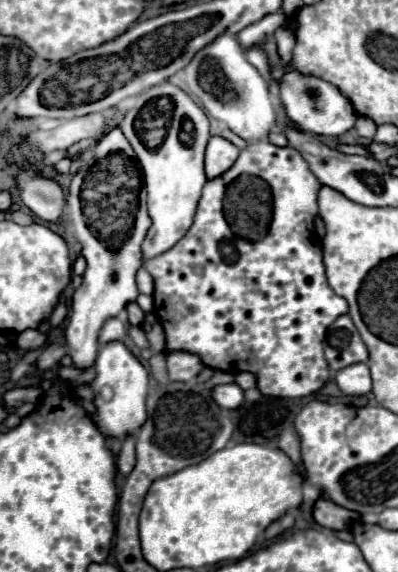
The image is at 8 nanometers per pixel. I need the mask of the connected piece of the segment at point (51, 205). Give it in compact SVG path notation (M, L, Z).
M21 171L17 177L23 203L45 221L59 221L65 213L63 189L53 179L37 177L33 171Z

